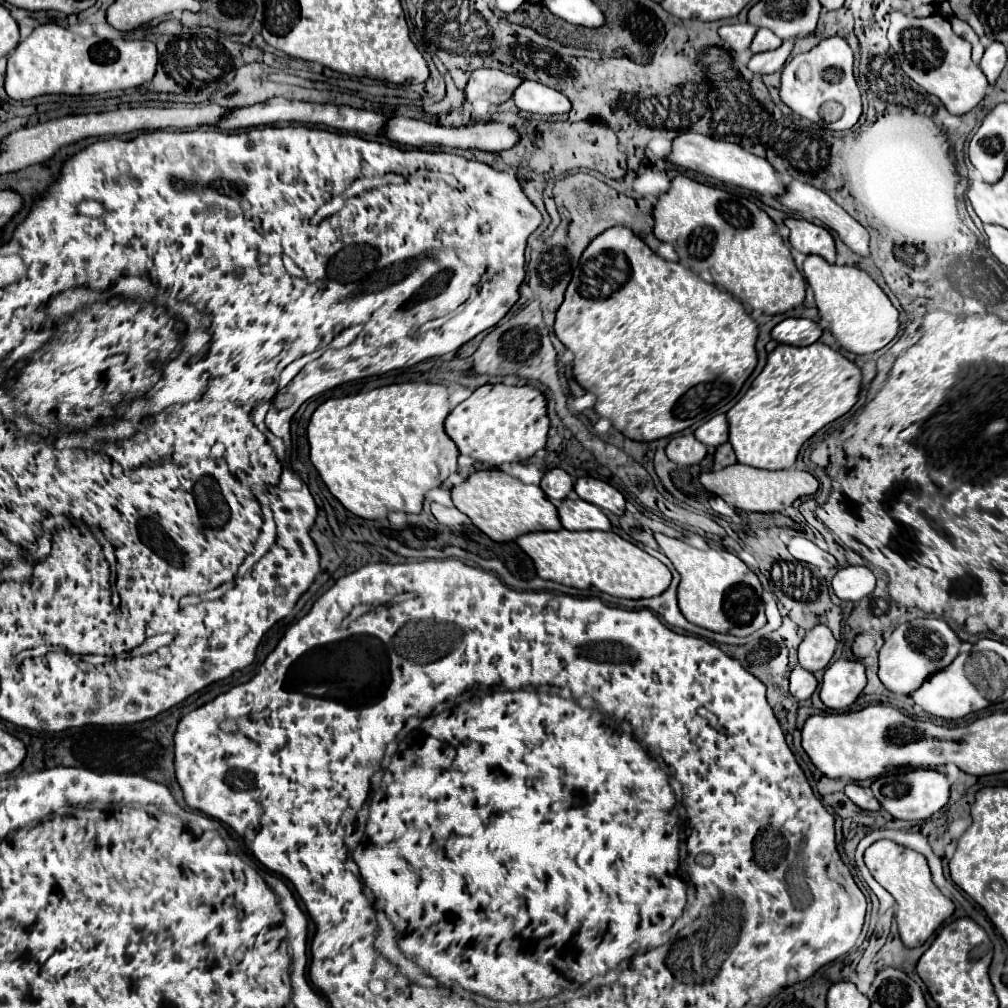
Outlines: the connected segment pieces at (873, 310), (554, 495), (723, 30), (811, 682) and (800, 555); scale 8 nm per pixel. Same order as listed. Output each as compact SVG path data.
M808 255L804 261L804 277L814 291L820 317L830 323L830 333L846 351L856 355L874 353L896 337L900 327L898 311L866 271L848 265L830 265L818 255Z
M548 469L540 481L540 489L552 499L552 501L562 501L568 497L572 491L572 479L566 471L562 469Z
M732 23L732 25L722 25L718 29L718 35L730 45L734 53L746 51L752 43L754 33L756 33L756 27L750 23Z
M796 667L792 673L790 673L790 693L798 699L798 701L804 701L804 699L810 699L812 693L816 691L818 683L814 679L814 675L802 667Z
M792 537L790 543L788 543L788 551L798 559L798 561L804 561L804 563L810 563L814 567L836 567L836 559L822 551L816 543L804 539L804 537Z

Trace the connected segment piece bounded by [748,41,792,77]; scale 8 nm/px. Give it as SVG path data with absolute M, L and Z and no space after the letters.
M786 41L786 43L782 43L776 51L756 53L756 55L752 55L750 61L748 61L748 69L750 69L754 75L760 75L760 77L762 77L762 75L768 75L768 73L776 73L776 71L784 65L784 61L788 59L790 51L792 51L792 43Z

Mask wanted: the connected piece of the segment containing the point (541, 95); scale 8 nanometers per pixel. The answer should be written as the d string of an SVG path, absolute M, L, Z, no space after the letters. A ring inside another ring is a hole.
M522 81L522 85L514 91L514 103L522 111L538 115L566 113L572 107L570 99L562 91L542 85L538 81Z

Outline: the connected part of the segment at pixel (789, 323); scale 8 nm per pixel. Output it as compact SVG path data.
M784 319L772 329L772 339L786 345L812 345L818 341L822 331L810 319Z

